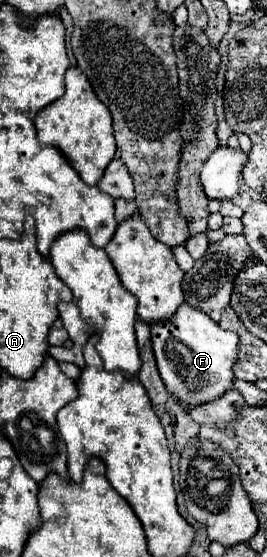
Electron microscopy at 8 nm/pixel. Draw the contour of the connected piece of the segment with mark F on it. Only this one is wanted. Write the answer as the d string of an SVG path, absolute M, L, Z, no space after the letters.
M183 304L177 310L177 316L173 316L173 324L151 326L151 342L163 384L183 410L213 402L233 388L233 366L239 358L239 336L235 332L221 330L217 322L205 316L205 312L197 312L197 308Z

